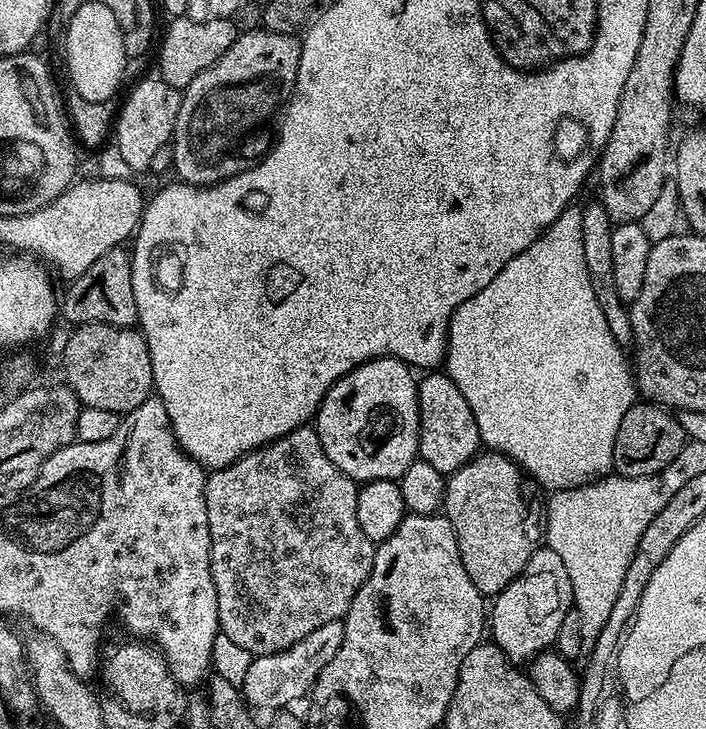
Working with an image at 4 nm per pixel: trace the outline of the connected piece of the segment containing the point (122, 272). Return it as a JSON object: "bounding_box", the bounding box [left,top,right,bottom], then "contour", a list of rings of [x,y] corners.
{"bounding_box":[62,247,138,328],"contour":[[[123,247],[110,250],[90,266],[78,279],[67,285],[68,293],[62,296],[62,316],[69,320],[69,325],[109,324],[119,328],[130,328],[137,323],[138,306],[134,302],[134,282],[132,281],[132,257]]]}

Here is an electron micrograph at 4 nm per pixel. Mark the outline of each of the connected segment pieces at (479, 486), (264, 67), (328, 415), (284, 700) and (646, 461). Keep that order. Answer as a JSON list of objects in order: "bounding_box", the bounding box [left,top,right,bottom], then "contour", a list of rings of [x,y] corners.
[{"bounding_box":[443,450,546,598],"contour":[[[491,450],[481,451],[473,460],[466,462],[447,477],[444,486],[443,515],[448,517],[454,530],[454,538],[458,542],[458,554],[462,558],[462,566],[466,566],[466,574],[470,574],[470,582],[478,586],[480,595],[495,598],[530,562],[530,558],[542,546],[546,536],[546,504],[542,499],[541,489],[526,475],[520,465],[515,464],[509,456]]]},{"bounding_box":[170,27,300,186],"contour":[[[257,27],[257,32],[241,31],[236,40],[194,82],[190,82],[182,90],[180,109],[176,125],[172,131],[170,141],[170,153],[172,152],[172,164],[181,181],[186,184],[203,186],[205,184],[217,184],[231,176],[237,176],[239,172],[249,167],[250,160],[244,157],[240,149],[240,143],[244,136],[251,134],[255,128],[260,128],[272,115],[281,111],[282,105],[292,95],[292,88],[296,85],[296,75],[300,69],[300,40],[296,36],[286,34],[274,34],[267,28]]]},{"bounding_box":[314,356,420,482],"contour":[[[379,356],[376,360],[367,360],[347,372],[338,382],[330,386],[326,398],[322,398],[320,408],[314,417],[314,427],[326,450],[326,458],[342,470],[352,480],[367,482],[370,480],[399,481],[400,475],[416,459],[420,451],[420,407],[416,386],[417,377],[409,365],[392,356]]]},{"bounding_box":[242,621,344,712],"contour":[[[343,621],[326,622],[325,625],[318,627],[313,633],[308,634],[301,641],[296,642],[294,646],[290,646],[284,651],[275,652],[272,655],[253,657],[248,663],[246,678],[242,685],[242,694],[245,701],[251,707],[255,708],[256,706],[272,712],[289,707],[292,705],[290,703],[302,696],[307,697],[311,693],[313,685],[316,684],[318,674],[326,668],[326,663],[330,662],[330,659],[337,654],[339,646],[344,641],[344,636]]]},{"bounding_box":[612,402,686,476],"contour":[[[637,402],[626,410],[618,434],[614,434],[612,467],[617,476],[650,476],[673,462],[682,450],[686,437],[679,419],[669,409],[651,402]]]}]

